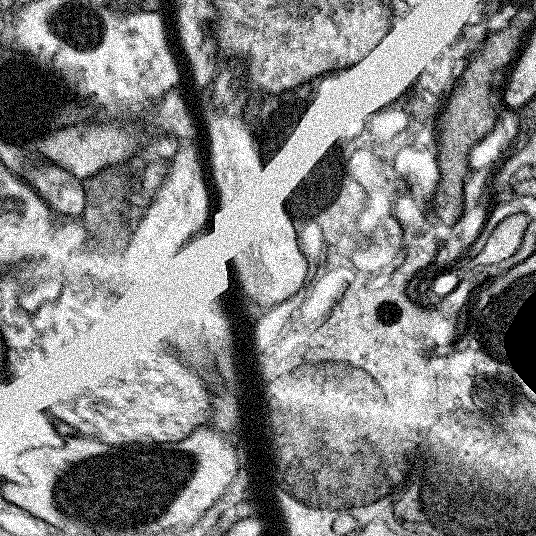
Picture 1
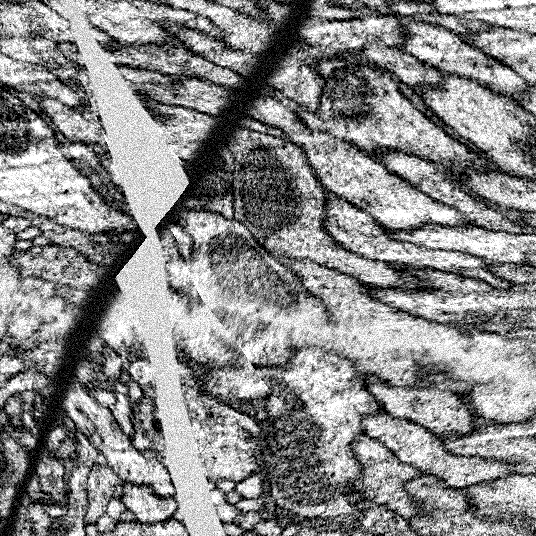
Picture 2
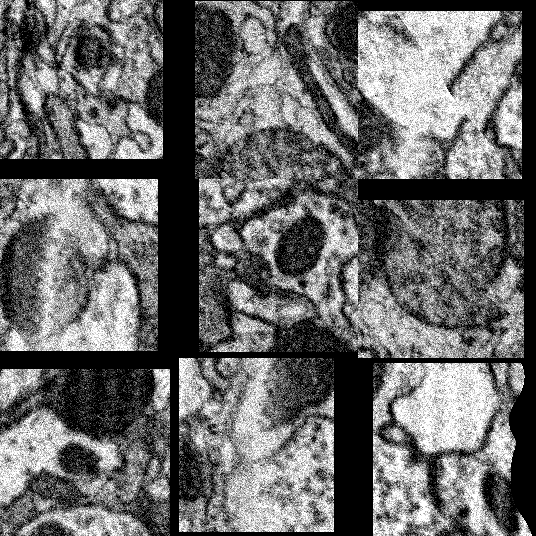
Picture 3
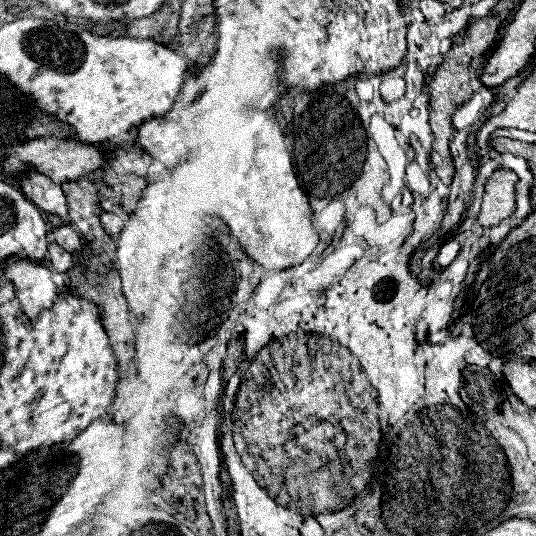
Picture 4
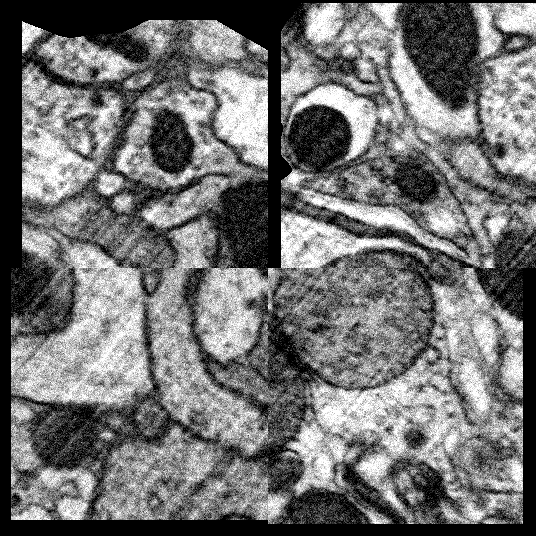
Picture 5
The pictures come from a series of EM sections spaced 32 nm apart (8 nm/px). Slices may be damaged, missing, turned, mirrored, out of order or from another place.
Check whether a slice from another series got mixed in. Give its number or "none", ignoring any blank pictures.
2

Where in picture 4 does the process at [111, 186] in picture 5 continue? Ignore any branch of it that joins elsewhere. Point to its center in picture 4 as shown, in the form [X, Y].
[62, 260]

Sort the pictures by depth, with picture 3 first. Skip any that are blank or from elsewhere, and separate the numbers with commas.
3, 5, 1, 4

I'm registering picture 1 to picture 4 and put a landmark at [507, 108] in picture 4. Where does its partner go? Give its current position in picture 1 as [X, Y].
[535, 136]

